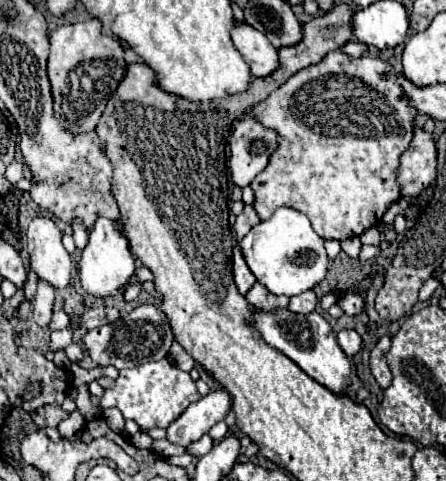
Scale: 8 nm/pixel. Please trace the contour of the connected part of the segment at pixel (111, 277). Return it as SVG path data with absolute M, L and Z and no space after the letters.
M99 218L89 232L89 244L83 250L81 262L79 262L79 276L81 286L85 292L93 294L95 298L109 298L121 292L121 288L129 282L129 278L135 272L135 258L131 256L129 242L123 232L117 232L107 218Z

